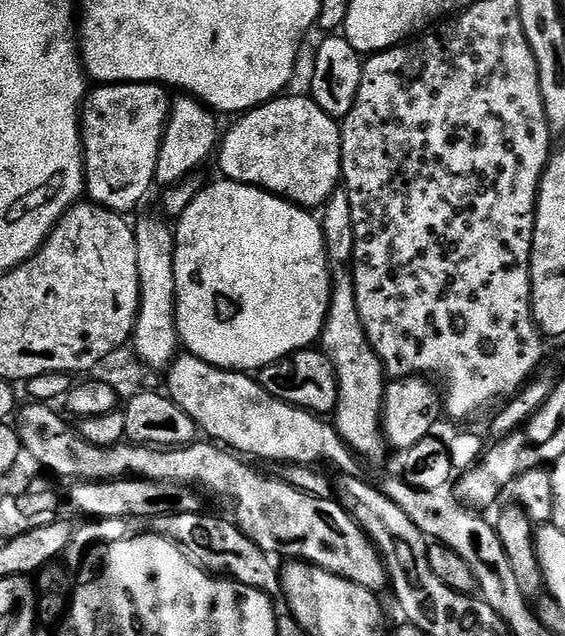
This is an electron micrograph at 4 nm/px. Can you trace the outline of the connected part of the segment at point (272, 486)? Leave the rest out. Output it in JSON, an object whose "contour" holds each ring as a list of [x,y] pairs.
{"contour":[[[27,402],[18,409],[19,424],[17,431],[19,440],[23,444],[24,453],[32,456],[43,468],[52,472],[50,475],[64,476],[67,482],[90,482],[93,480],[152,480],[153,482],[171,482],[185,484],[189,488],[198,490],[204,497],[216,500],[224,508],[226,515],[233,518],[233,522],[245,533],[262,552],[272,557],[284,556],[284,561],[310,564],[311,567],[330,572],[332,576],[340,576],[343,580],[361,586],[366,592],[379,594],[385,588],[385,573],[383,559],[379,557],[371,541],[362,530],[355,525],[354,520],[334,500],[319,500],[309,493],[300,491],[279,478],[269,480],[255,469],[250,468],[246,459],[240,458],[230,450],[224,450],[211,442],[196,442],[182,448],[157,448],[146,444],[132,444],[120,442],[109,446],[97,446],[84,438],[82,431],[70,424],[62,411],[54,412],[51,404],[37,404]]]}

